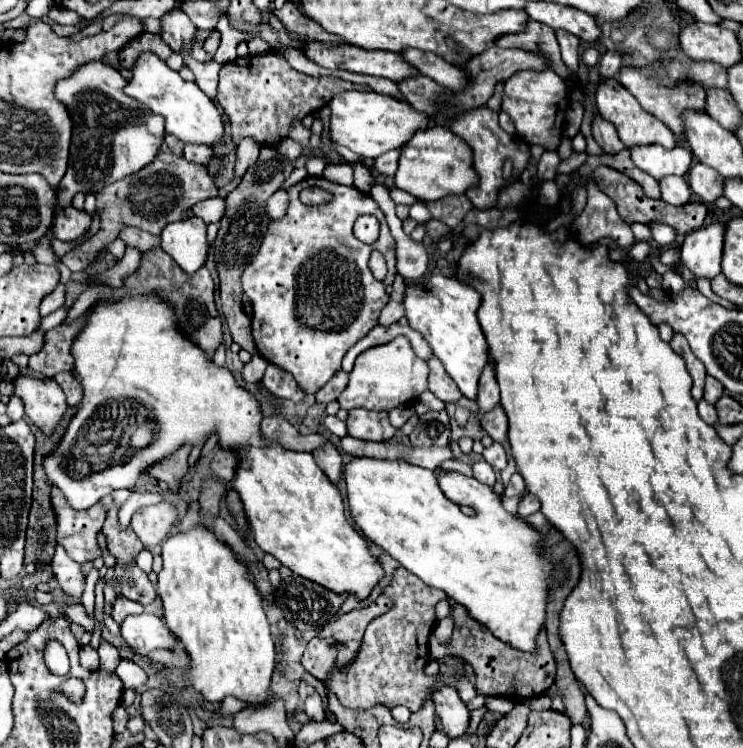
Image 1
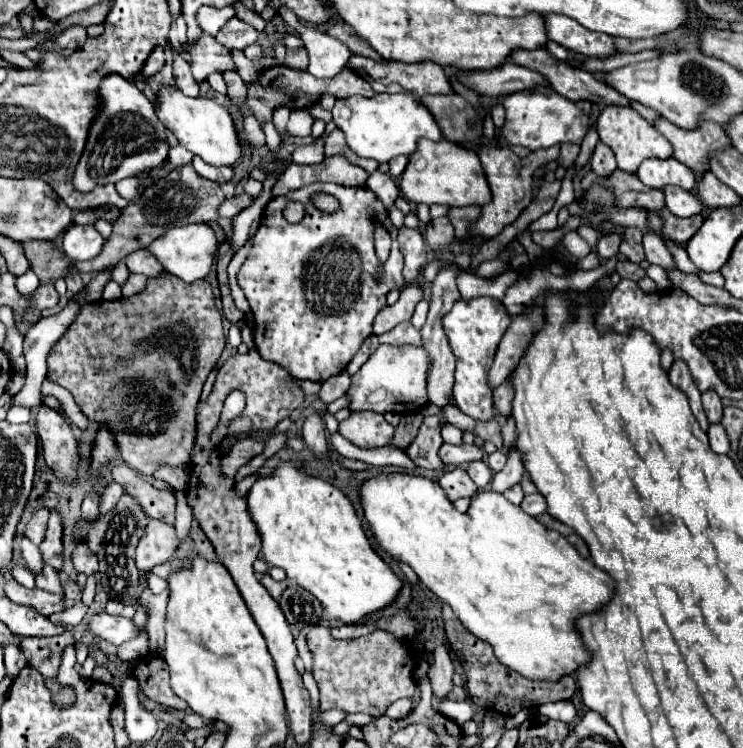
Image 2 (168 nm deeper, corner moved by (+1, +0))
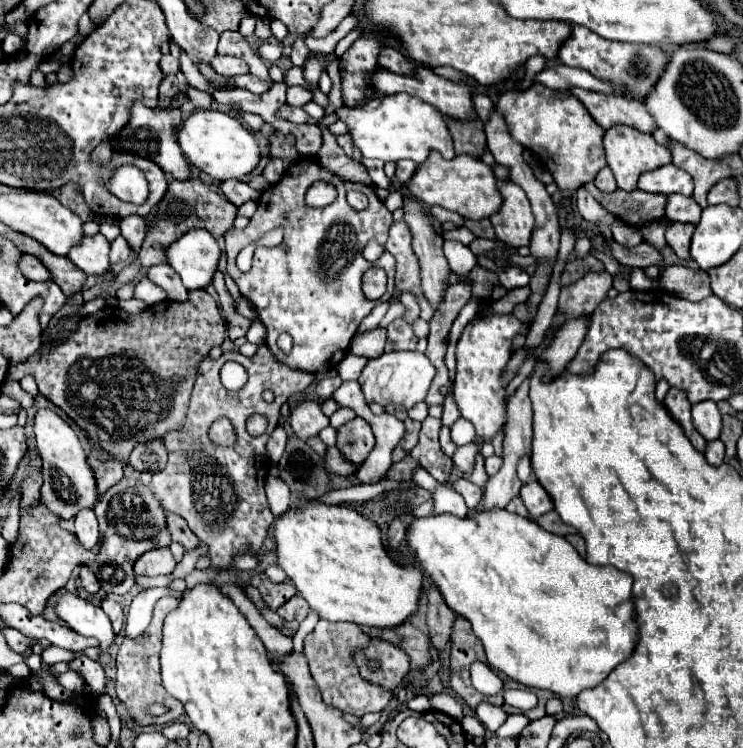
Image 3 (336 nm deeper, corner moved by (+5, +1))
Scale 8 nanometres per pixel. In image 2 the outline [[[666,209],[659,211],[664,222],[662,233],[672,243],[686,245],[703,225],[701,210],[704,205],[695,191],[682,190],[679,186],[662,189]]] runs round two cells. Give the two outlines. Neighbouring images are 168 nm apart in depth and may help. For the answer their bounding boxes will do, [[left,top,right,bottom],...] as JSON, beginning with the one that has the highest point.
[[662,186,704,218],[658,209,704,245]]

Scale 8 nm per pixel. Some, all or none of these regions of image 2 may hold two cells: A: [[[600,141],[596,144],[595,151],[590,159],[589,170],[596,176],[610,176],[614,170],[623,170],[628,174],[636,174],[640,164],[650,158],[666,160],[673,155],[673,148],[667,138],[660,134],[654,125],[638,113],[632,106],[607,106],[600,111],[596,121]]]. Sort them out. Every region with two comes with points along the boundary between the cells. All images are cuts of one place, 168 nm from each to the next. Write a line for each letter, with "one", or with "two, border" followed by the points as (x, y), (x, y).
A: two, border (600, 141), (610, 149), (618, 168)

